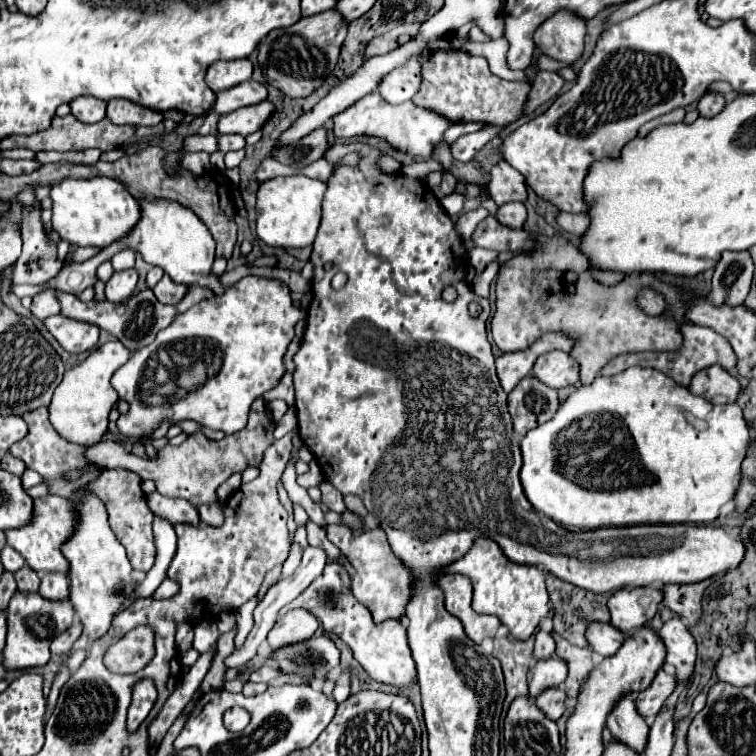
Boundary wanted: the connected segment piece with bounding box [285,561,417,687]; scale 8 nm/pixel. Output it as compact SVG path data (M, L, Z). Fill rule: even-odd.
M335 561L325 565L325 571L321 577L317 577L305 593L301 593L295 601L291 601L285 607L285 613L289 609L303 607L309 609L321 623L329 623L327 633L339 635L355 653L355 659L361 663L361 667L369 673L371 679L391 685L391 687L407 687L417 681L415 673L415 661L411 657L411 649L407 645L407 629L401 621L383 621L373 623L369 617L369 611L361 607L361 603L351 593L351 577L347 571Z

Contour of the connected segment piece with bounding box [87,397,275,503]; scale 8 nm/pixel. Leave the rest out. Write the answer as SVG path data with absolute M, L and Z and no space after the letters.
M257 399L249 413L249 423L241 433L233 433L223 437L221 441L207 439L203 431L191 433L179 447L165 445L157 451L155 459L137 457L129 453L115 439L103 439L97 445L89 447L87 457L99 463L103 469L109 467L125 467L129 471L139 473L143 479L151 479L157 485L157 491L165 497L181 497L187 501L217 501L217 487L229 479L233 473L243 473L247 467L259 467L265 449L273 443L275 423L267 415L265 399Z

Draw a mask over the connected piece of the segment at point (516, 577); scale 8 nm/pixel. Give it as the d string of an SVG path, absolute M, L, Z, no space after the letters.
M477 537L473 547L459 559L441 571L453 571L469 575L473 583L471 606L477 613L495 615L503 625L509 627L513 639L529 639L539 621L549 613L549 595L545 589L545 573L539 567L519 565L505 557L501 547L489 537Z

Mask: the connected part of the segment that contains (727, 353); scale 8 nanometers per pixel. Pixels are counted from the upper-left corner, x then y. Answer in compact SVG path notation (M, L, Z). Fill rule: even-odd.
M683 323L681 325L681 335L685 339L681 349L677 349L673 353L625 353L625 355L617 355L613 361L607 363L605 373L607 375L615 375L615 373L621 373L621 371L625 371L625 369L629 369L633 365L641 365L643 363L643 367L657 369L657 371L673 377L679 385L689 387L693 375L703 371L703 369L707 369L707 367L711 367L711 365L721 365L725 371L733 371L735 369L737 355L733 351L731 343L723 335L715 333L709 327L699 327L699 325L693 325L693 323Z

